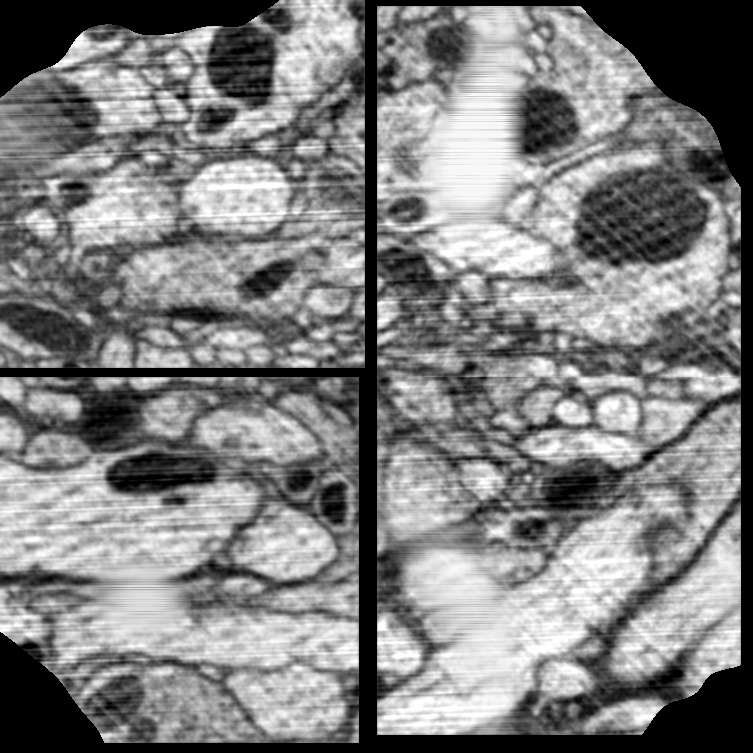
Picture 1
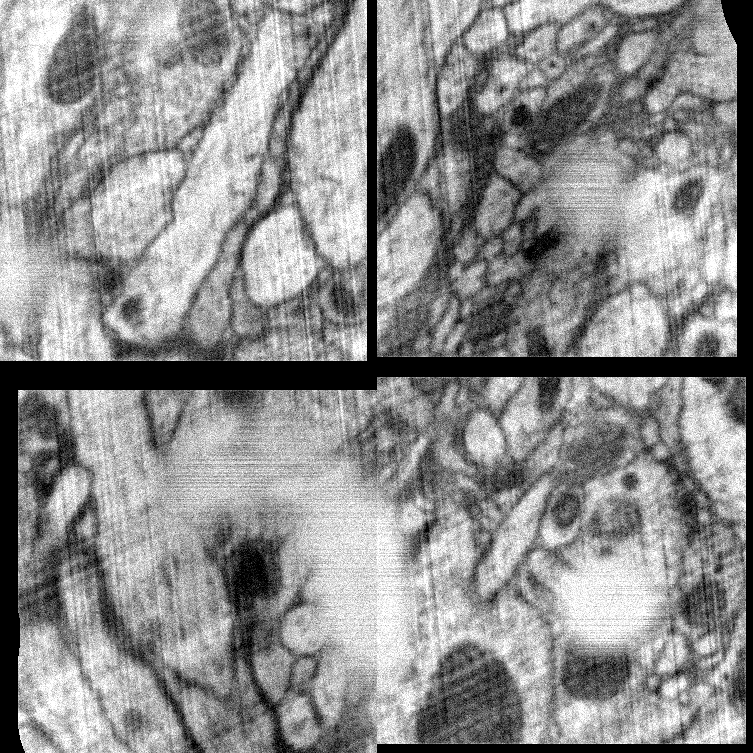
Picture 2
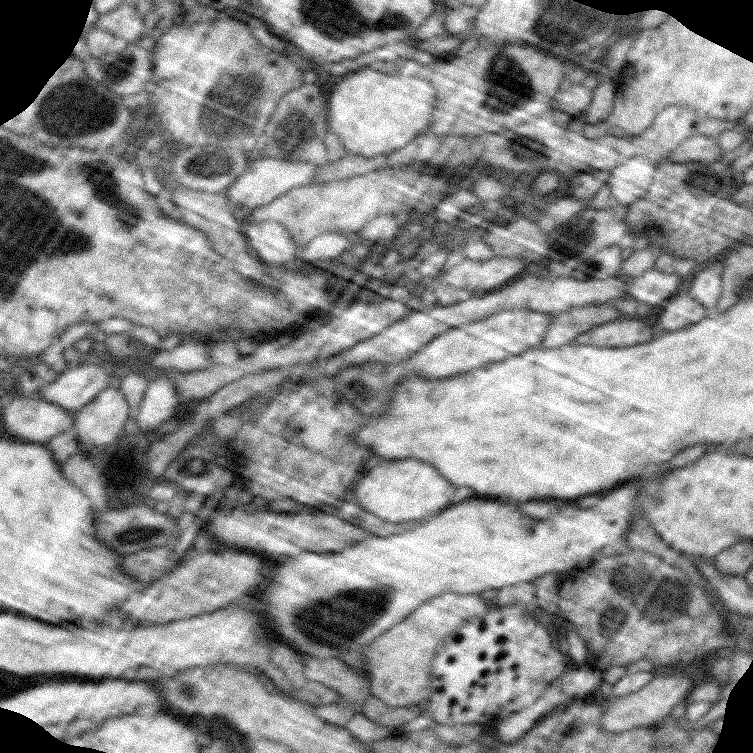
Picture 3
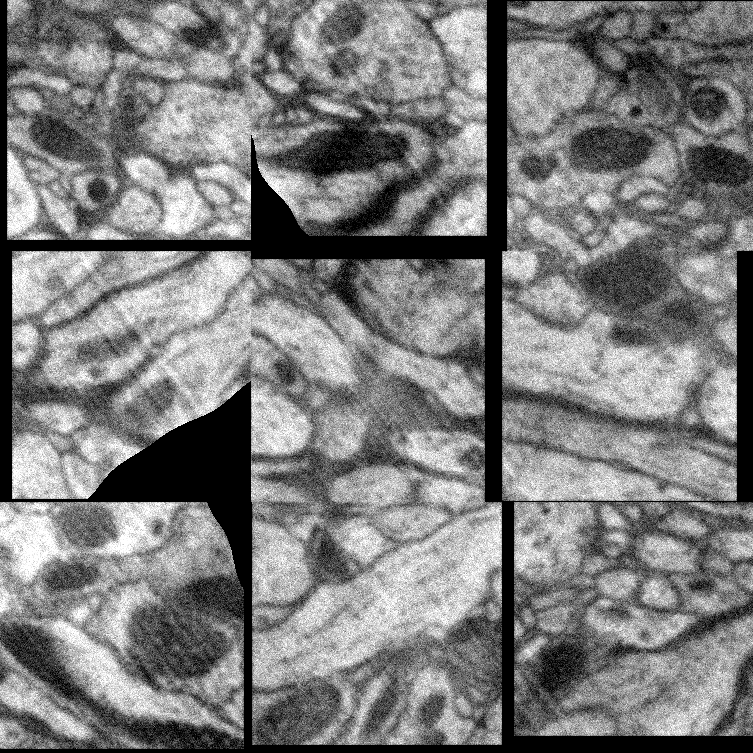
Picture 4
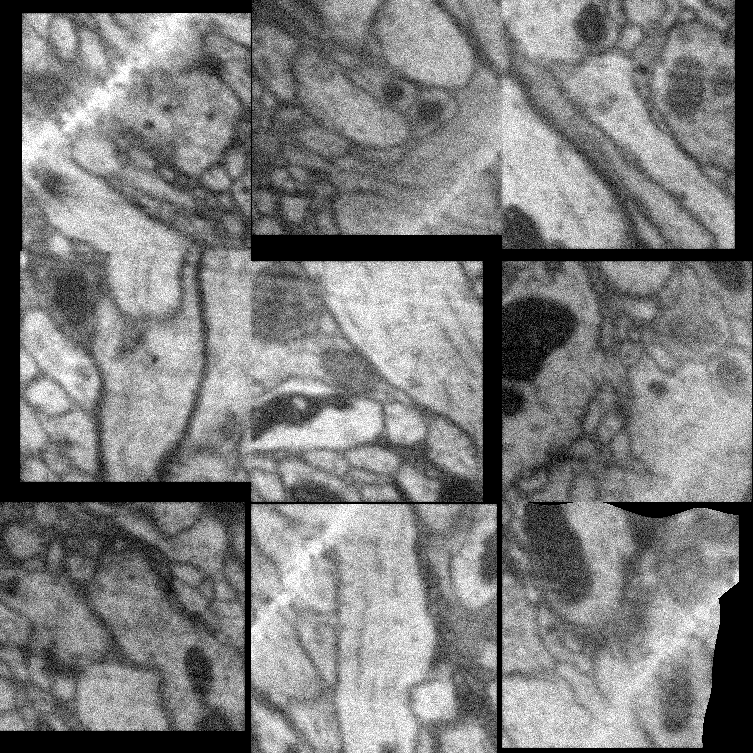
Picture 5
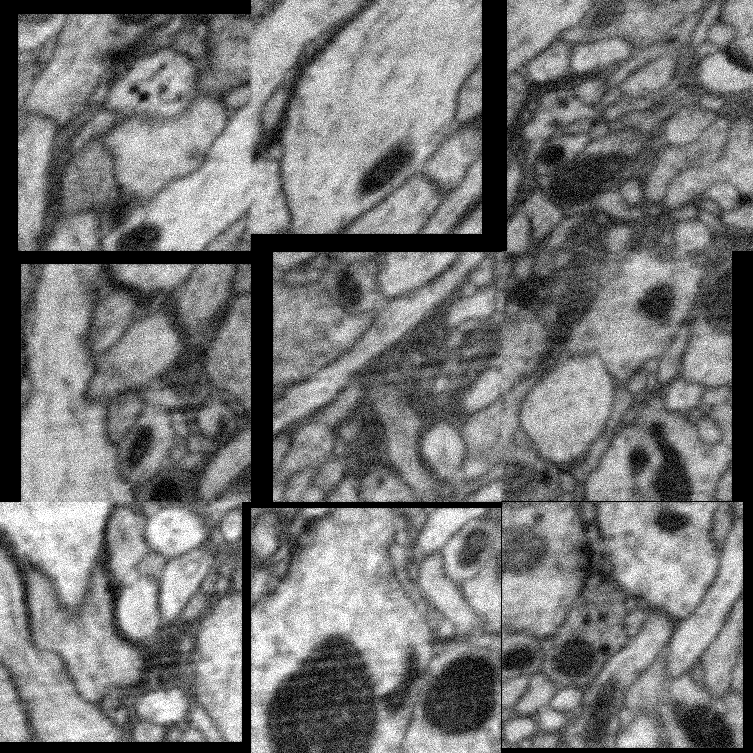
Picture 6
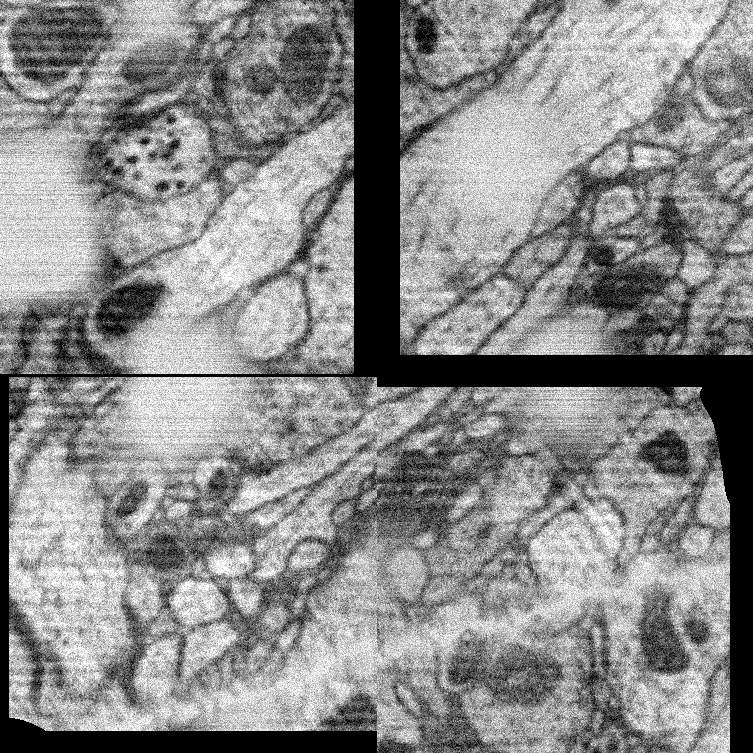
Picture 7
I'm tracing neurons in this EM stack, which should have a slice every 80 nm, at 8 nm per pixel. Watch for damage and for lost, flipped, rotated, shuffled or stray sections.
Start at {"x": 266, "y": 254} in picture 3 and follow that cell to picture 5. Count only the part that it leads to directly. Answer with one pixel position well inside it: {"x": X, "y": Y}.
{"x": 62, "y": 31}

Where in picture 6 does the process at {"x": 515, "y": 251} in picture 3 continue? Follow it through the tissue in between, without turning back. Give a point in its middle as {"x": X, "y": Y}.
{"x": 545, "y": 215}

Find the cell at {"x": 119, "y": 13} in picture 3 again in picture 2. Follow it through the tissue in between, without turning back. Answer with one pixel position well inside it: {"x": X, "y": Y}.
{"x": 678, "y": 655}

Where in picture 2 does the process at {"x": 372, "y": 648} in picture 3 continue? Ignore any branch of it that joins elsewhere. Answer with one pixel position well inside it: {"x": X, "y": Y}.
{"x": 132, "y": 204}

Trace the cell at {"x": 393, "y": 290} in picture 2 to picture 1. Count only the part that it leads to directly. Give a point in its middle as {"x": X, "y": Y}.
{"x": 248, "y": 430}

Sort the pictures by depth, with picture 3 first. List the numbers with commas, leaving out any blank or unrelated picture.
3, 7, 6, 2, 1, 5, 4

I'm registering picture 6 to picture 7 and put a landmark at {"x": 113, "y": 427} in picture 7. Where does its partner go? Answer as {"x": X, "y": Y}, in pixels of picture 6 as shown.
{"x": 108, "y": 387}

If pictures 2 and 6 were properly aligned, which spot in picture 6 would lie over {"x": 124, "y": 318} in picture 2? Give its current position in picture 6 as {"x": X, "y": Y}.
{"x": 128, "y": 246}

